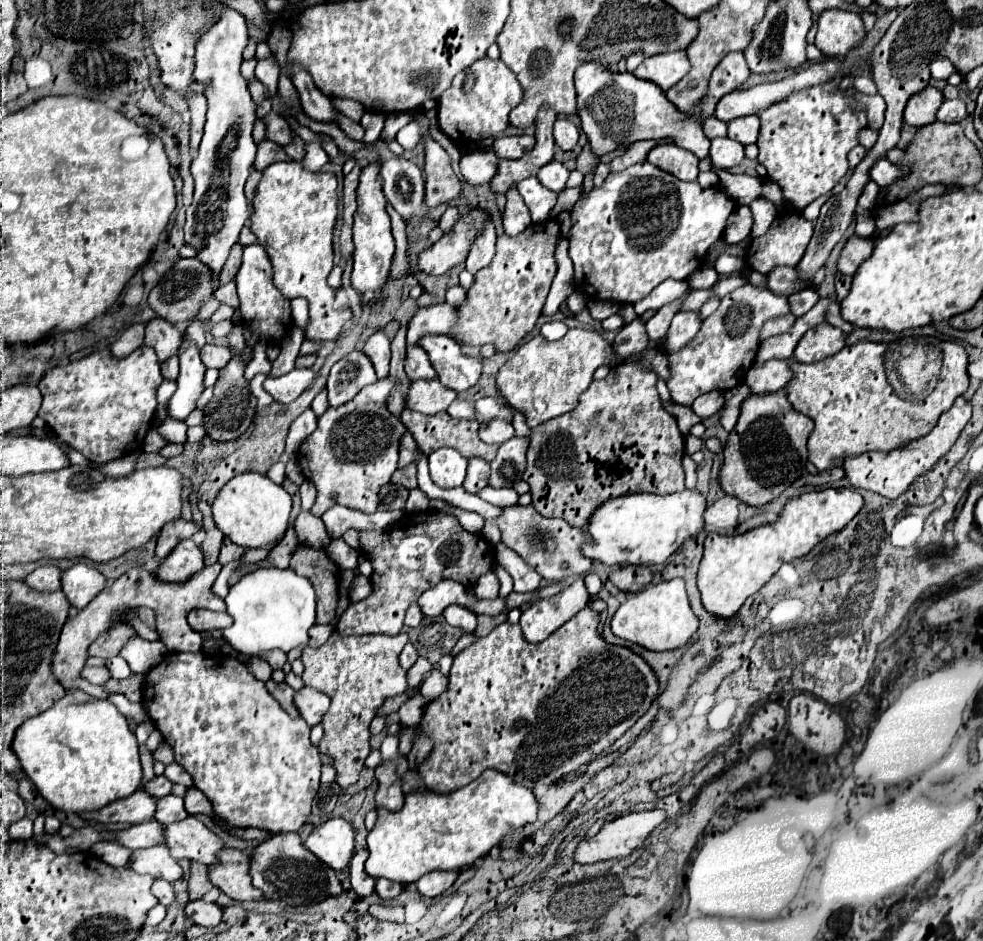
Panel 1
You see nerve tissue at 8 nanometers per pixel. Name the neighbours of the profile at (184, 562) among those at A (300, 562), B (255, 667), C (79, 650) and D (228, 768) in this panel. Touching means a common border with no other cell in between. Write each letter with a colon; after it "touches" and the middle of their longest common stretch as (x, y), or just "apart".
A: apart
B: apart
C: touches (175, 582)
D: apart

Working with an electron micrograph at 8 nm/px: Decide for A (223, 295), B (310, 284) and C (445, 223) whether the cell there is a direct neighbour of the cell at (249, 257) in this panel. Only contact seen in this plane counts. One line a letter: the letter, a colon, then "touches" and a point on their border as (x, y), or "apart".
A: touches (237, 293)
B: touches (272, 271)
C: apart

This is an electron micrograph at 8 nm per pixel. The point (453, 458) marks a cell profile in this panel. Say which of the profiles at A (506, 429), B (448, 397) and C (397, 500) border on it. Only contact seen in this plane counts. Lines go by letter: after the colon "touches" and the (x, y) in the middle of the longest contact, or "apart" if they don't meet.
A: apart
B: apart
C: apart

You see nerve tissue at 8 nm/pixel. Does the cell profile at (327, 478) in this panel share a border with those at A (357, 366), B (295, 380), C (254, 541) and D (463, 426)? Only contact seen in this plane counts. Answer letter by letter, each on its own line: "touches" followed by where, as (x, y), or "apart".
A: touches (354, 396)
B: apart
C: apart
D: touches (402, 422)

